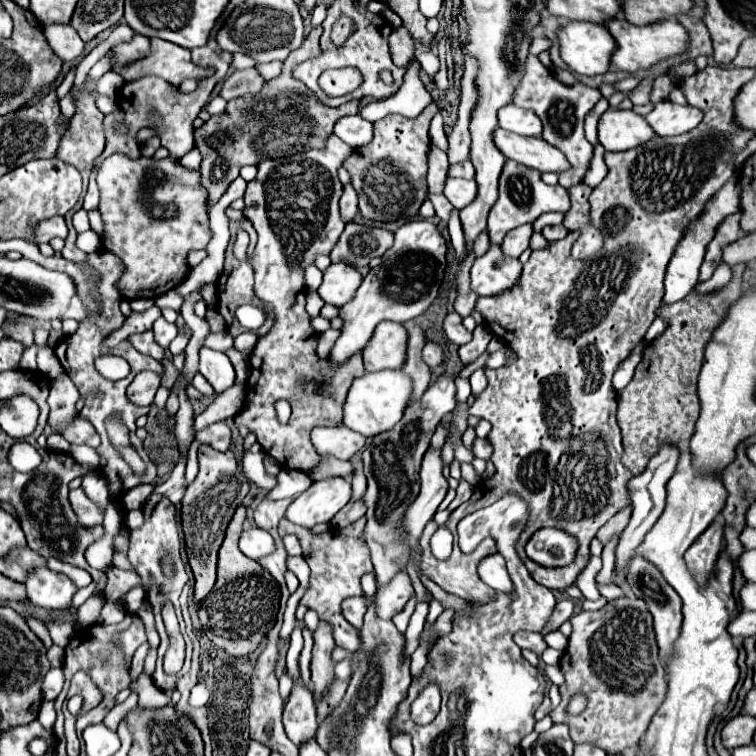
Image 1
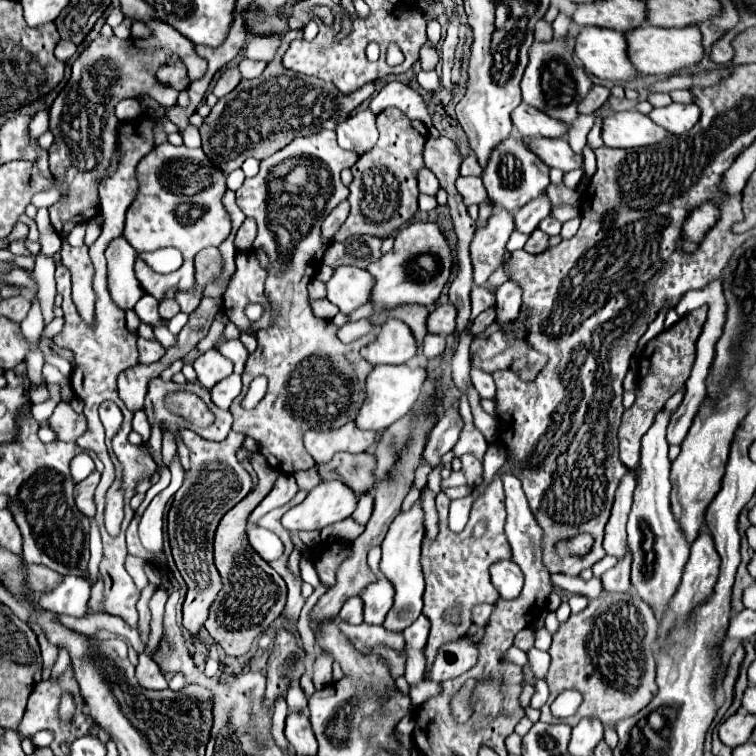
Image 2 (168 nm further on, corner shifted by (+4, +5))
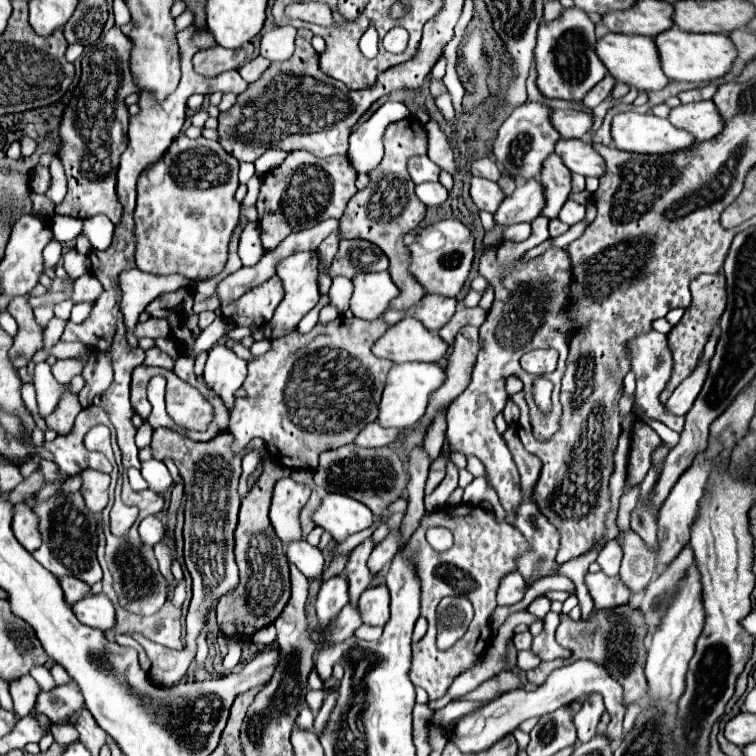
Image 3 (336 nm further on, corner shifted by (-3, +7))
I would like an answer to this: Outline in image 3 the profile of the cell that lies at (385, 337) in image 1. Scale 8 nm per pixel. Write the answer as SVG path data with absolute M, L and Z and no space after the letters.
M406 316L398 324L390 326L382 338L376 340L372 352L378 358L398 362L438 362L448 346L442 344L438 334L432 334L420 324L420 320Z

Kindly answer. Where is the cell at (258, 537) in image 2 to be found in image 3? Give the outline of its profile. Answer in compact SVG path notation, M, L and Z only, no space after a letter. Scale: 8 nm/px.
M294 540L284 544L284 554L286 554L286 560L294 564L304 576L320 578L324 558L318 548L310 546L306 540Z

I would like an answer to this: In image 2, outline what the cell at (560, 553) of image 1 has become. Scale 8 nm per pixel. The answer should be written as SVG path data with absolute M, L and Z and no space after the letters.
M581 534L581 536L571 538L569 542L561 542L557 546L557 550L559 550L559 554L585 554L591 548L591 544L593 544L591 536Z

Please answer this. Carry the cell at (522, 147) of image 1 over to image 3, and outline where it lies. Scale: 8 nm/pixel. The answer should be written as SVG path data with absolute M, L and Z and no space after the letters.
M560 138L556 142L556 154L562 158L562 162L568 166L570 172L582 174L582 176L602 176L604 174L604 158L592 148L586 140L564 140Z

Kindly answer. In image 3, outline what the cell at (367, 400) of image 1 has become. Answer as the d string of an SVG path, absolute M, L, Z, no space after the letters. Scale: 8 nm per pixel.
M408 362L408 364L396 364L386 378L386 386L382 390L382 398L378 404L378 422L380 426L392 426L398 430L412 428L426 410L428 396L440 386L440 380L444 380L444 370L430 362Z

